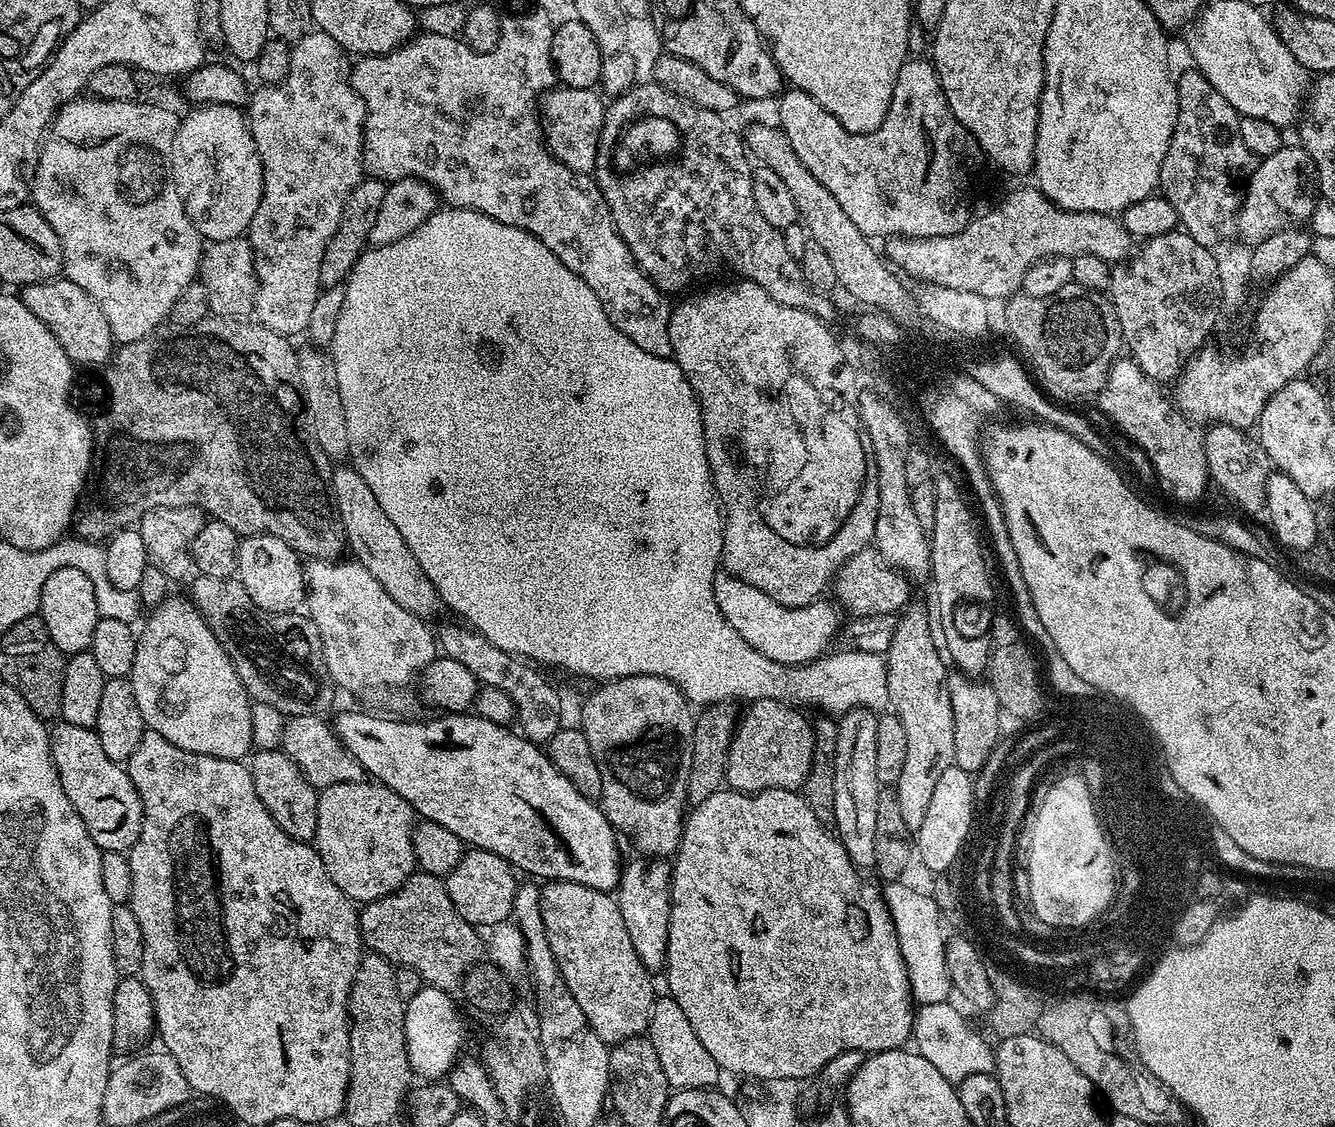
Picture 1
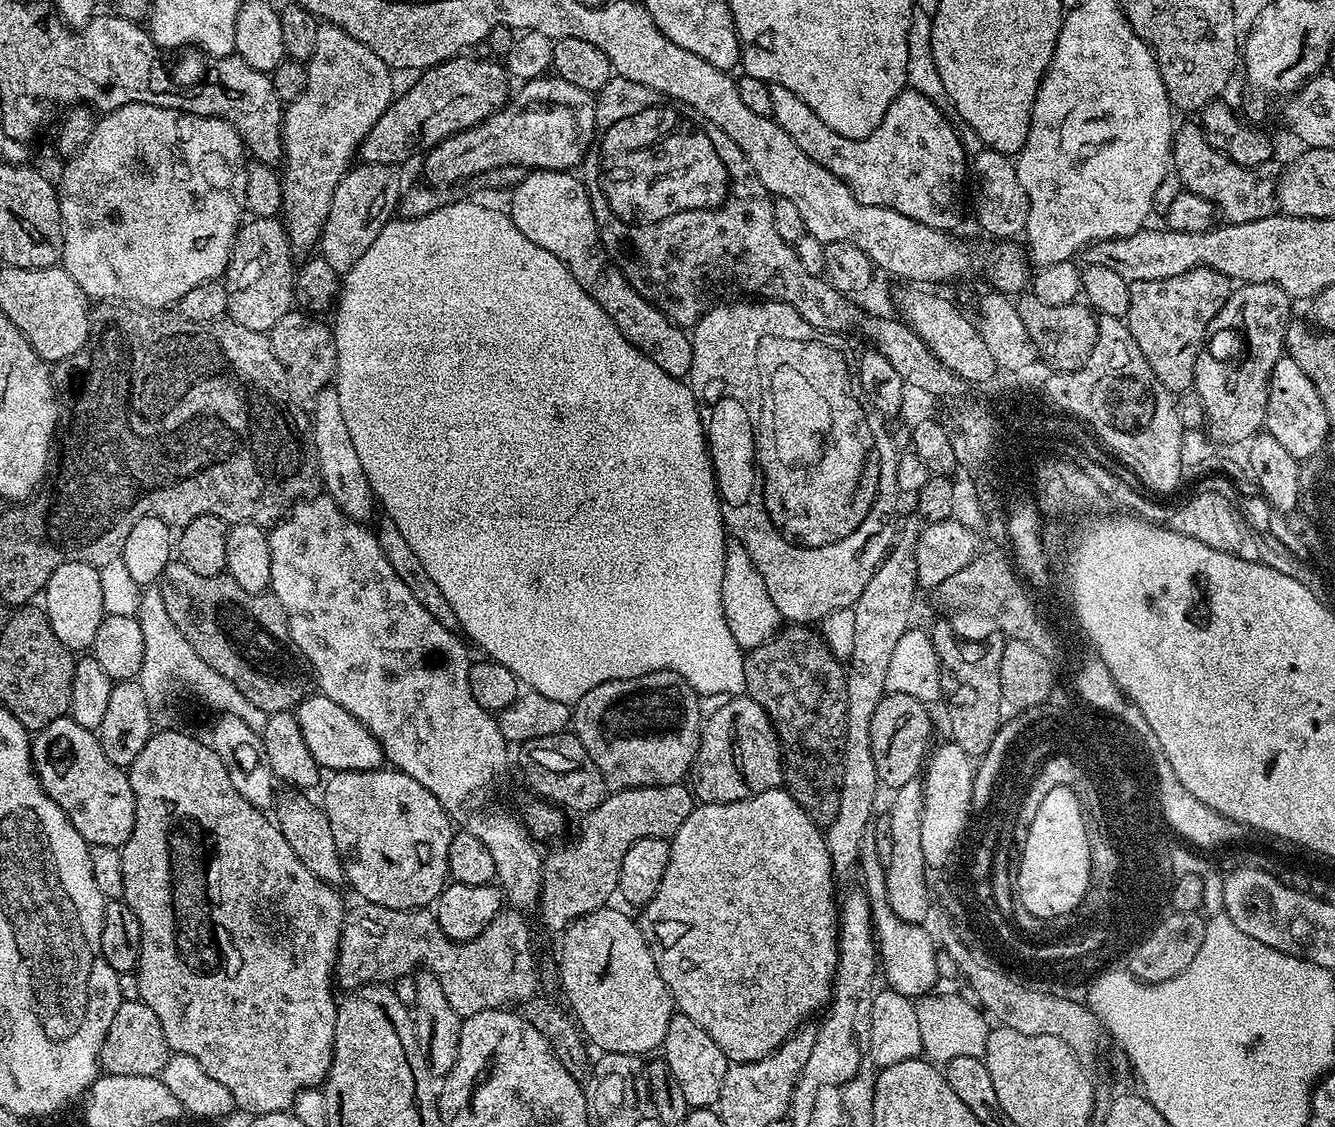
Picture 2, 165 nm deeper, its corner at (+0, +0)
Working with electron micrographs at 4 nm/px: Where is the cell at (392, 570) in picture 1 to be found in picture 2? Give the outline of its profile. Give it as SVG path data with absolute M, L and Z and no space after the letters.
M326 386L315 393L316 409L310 412L312 441L320 463L320 482L323 491L352 520L368 522L372 511L377 511L378 501L372 495L372 487L366 478L366 470L362 470L362 462L354 450L354 441L350 439L350 430L342 415L342 406L338 406L338 394L335 387Z

